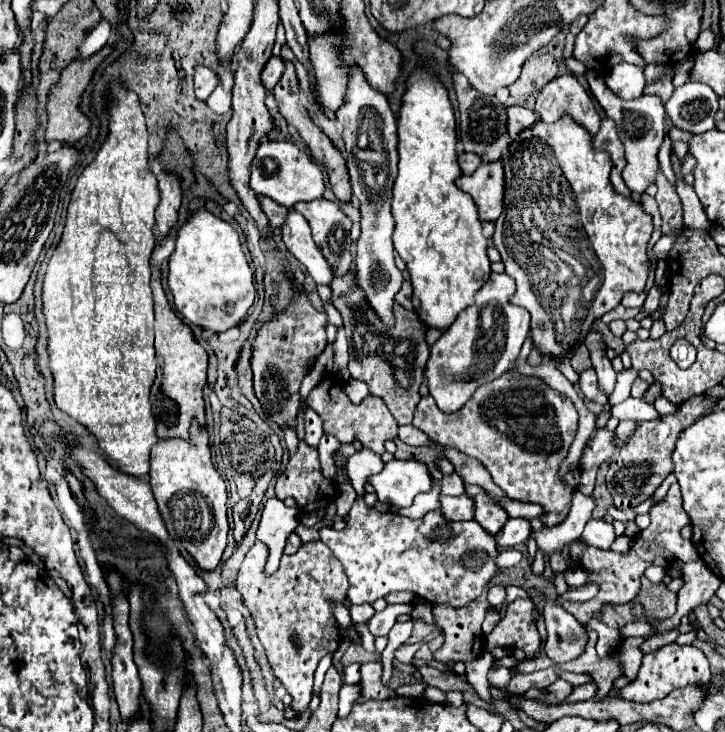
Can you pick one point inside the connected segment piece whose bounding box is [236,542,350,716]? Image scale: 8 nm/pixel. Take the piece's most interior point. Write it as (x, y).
(295, 601)

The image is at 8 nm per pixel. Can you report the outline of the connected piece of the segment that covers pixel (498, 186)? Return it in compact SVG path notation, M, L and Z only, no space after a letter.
M502 162L480 164L474 174L460 176L456 186L470 194L476 208L478 218L494 222L502 214L502 198L504 198L504 170Z

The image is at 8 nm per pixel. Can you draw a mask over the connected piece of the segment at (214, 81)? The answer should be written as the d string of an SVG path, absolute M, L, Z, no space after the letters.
M206 66L194 68L194 92L198 100L206 100L218 84L220 84L220 78L216 76L216 72L212 72Z

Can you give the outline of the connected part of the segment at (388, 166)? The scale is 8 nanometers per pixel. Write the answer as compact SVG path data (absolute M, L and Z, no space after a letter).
M356 68L348 82L346 104L336 112L338 122L344 132L342 138L346 142L346 166L350 174L350 184L354 194L360 200L360 238L356 242L356 284L366 292L366 302L374 308L376 316L388 328L394 328L394 294L402 286L402 272L394 264L394 246L392 232L394 220L390 214L392 204L392 184L398 176L398 134L394 128L394 114L390 110L388 98L366 82L364 74Z

